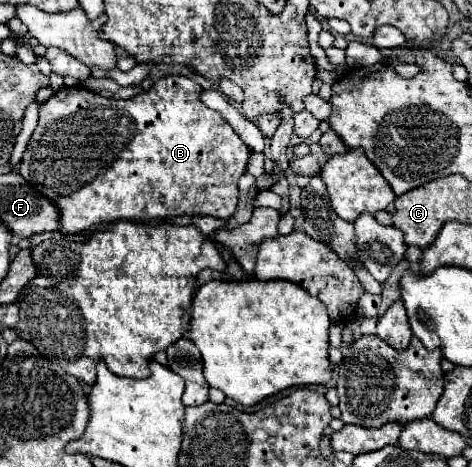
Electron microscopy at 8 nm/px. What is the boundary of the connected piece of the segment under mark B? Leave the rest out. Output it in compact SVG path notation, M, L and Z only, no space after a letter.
M168 75L160 81L156 81L148 91L138 93L136 97L130 97L130 99L102 97L86 87L64 87L58 93L54 93L46 103L42 103L38 127L30 137L30 143L24 151L18 173L24 179L28 179L28 183L36 185L36 189L40 189L40 193L50 197L60 207L60 213L62 213L60 215L60 229L66 235L76 235L76 233L90 229L92 225L110 223L110 221L118 221L118 219L154 221L154 219L174 219L180 215L188 215L188 217L212 215L216 219L228 219L236 211L238 179L246 173L246 163L248 163L252 151L246 147L246 143L240 139L240 135L230 127L230 123L218 111L214 111L202 103L200 93L202 93L202 87L184 75Z

